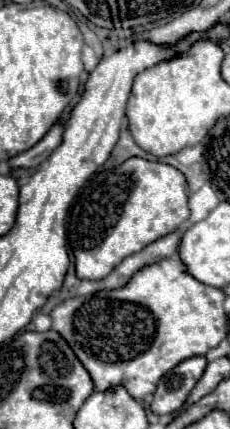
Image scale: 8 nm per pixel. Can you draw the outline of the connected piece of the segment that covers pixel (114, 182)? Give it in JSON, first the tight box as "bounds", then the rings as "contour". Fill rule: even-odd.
{"bounds":[69,158,189,280],"contour":[[[129,158],[113,170],[95,174],[79,192],[69,214],[69,246],[75,256],[77,278],[101,280],[123,258],[177,230],[189,218],[185,176],[163,162]]]}

